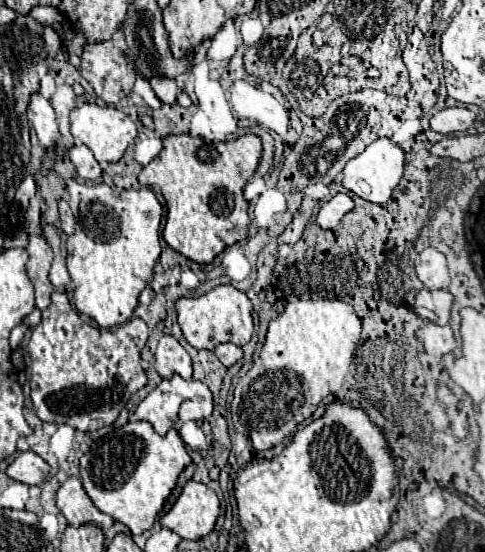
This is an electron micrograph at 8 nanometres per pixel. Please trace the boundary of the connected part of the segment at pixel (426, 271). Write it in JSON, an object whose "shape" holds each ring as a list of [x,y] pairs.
{"shape":[[[428,247],[416,257],[416,275],[418,279],[428,287],[428,289],[444,289],[450,283],[448,277],[448,267],[446,267],[446,257]]]}

